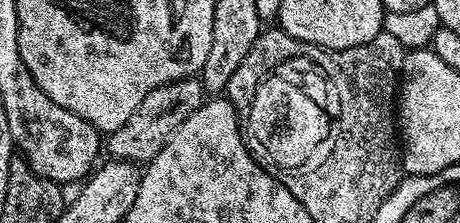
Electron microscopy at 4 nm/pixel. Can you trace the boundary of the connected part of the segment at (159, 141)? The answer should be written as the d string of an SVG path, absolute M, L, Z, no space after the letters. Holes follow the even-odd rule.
M187 76L181 80L175 80L169 84L158 86L158 90L150 90L146 98L142 98L138 110L118 126L118 130L107 133L106 152L109 157L117 160L131 160L137 166L147 165L148 161L155 158L158 150L166 146L168 137L204 105L206 99L206 89L196 76ZM109 152L109 153L108 153Z

